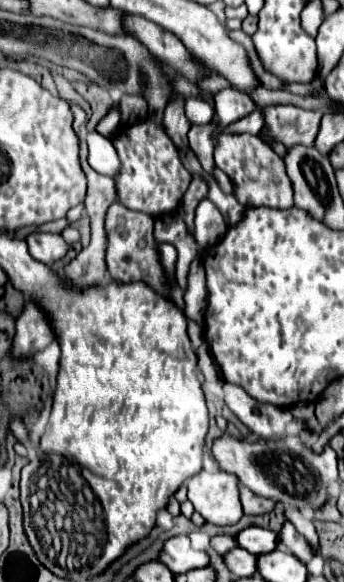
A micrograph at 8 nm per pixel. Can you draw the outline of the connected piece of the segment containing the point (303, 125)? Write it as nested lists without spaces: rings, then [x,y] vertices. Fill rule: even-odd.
[[[269,105],[263,113],[265,125],[269,125],[269,139],[277,139],[285,147],[313,145],[323,117],[323,111],[307,111],[297,105]]]

